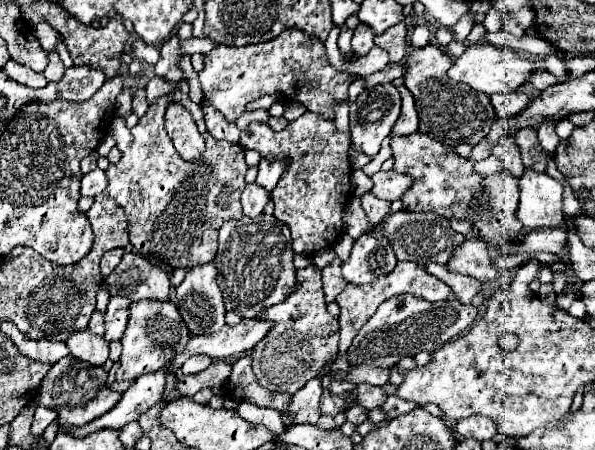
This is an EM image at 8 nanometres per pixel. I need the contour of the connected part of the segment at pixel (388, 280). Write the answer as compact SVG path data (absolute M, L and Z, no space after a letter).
M398 262L396 268L374 280L370 286L356 286L356 284L348 284L340 294L338 294L338 306L340 306L340 356L338 360L332 364L332 370L330 370L330 378L334 378L338 372L348 372L352 366L348 362L348 348L354 340L354 336L358 334L358 330L366 324L366 320L378 310L378 306L392 298L392 296L398 296L398 294L412 294L412 296L420 296L428 302L438 302L438 300L454 300L454 292L450 286L446 286L444 282L440 282L436 276L430 276L426 274L416 262Z

